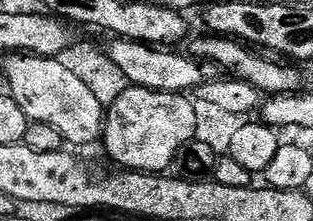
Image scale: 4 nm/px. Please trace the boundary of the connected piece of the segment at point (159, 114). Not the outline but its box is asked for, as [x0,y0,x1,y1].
[103,88,195,174]

